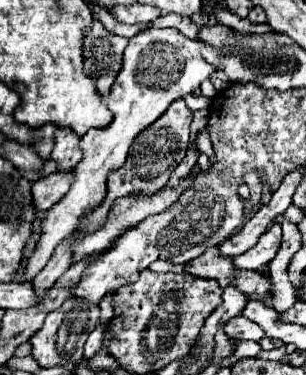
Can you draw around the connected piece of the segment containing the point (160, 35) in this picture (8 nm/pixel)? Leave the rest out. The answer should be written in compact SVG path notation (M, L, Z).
M144 28L136 36L128 40L128 46L124 50L124 62L122 68L116 76L116 82L110 88L110 94L106 98L106 106L114 112L114 120L110 128L92 128L82 140L80 140L80 150L82 150L82 160L74 168L74 180L68 190L44 216L42 220L42 234L40 240L32 252L32 256L26 262L24 274L20 282L32 282L34 276L46 266L50 256L54 254L54 248L66 240L74 228L78 228L82 216L96 208L104 196L106 196L106 178L110 170L118 170L124 166L128 148L134 142L134 138L150 126L166 108L190 94L194 88L200 86L202 80L206 80L214 68L202 58L200 54L202 44L196 40L186 38L182 32L174 28Z

